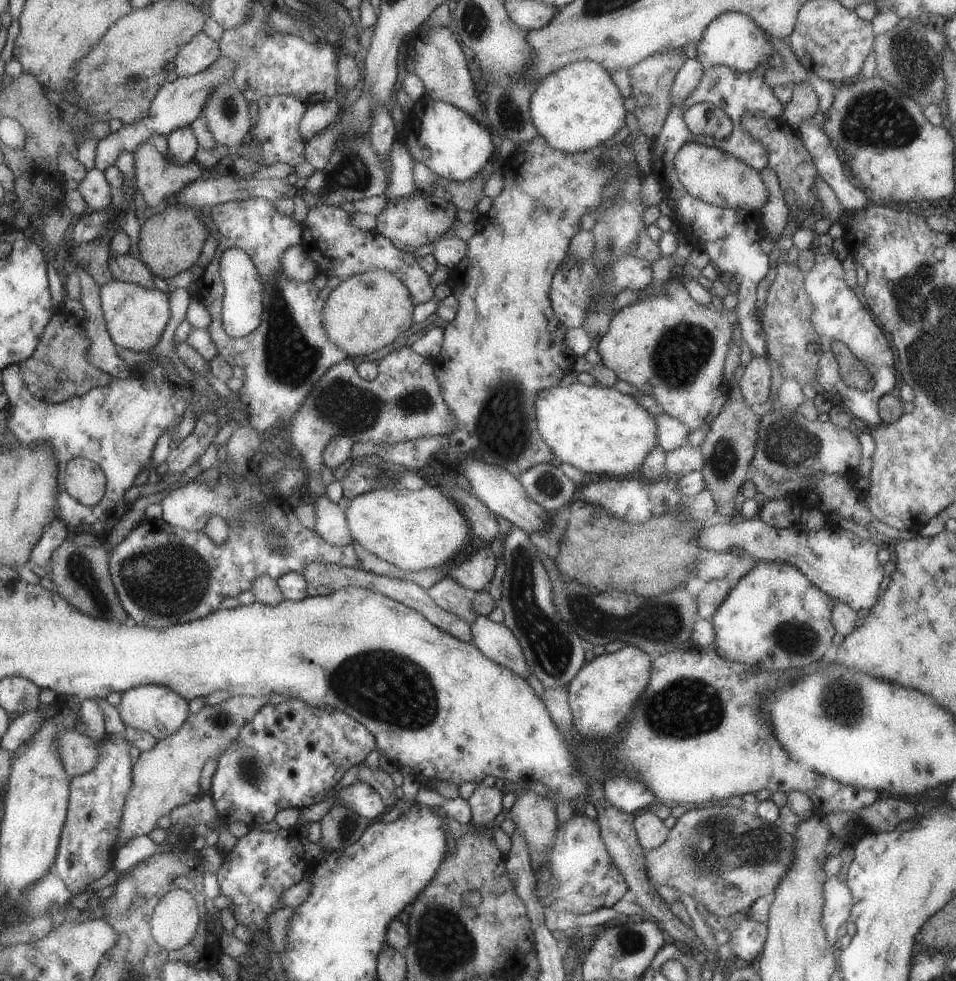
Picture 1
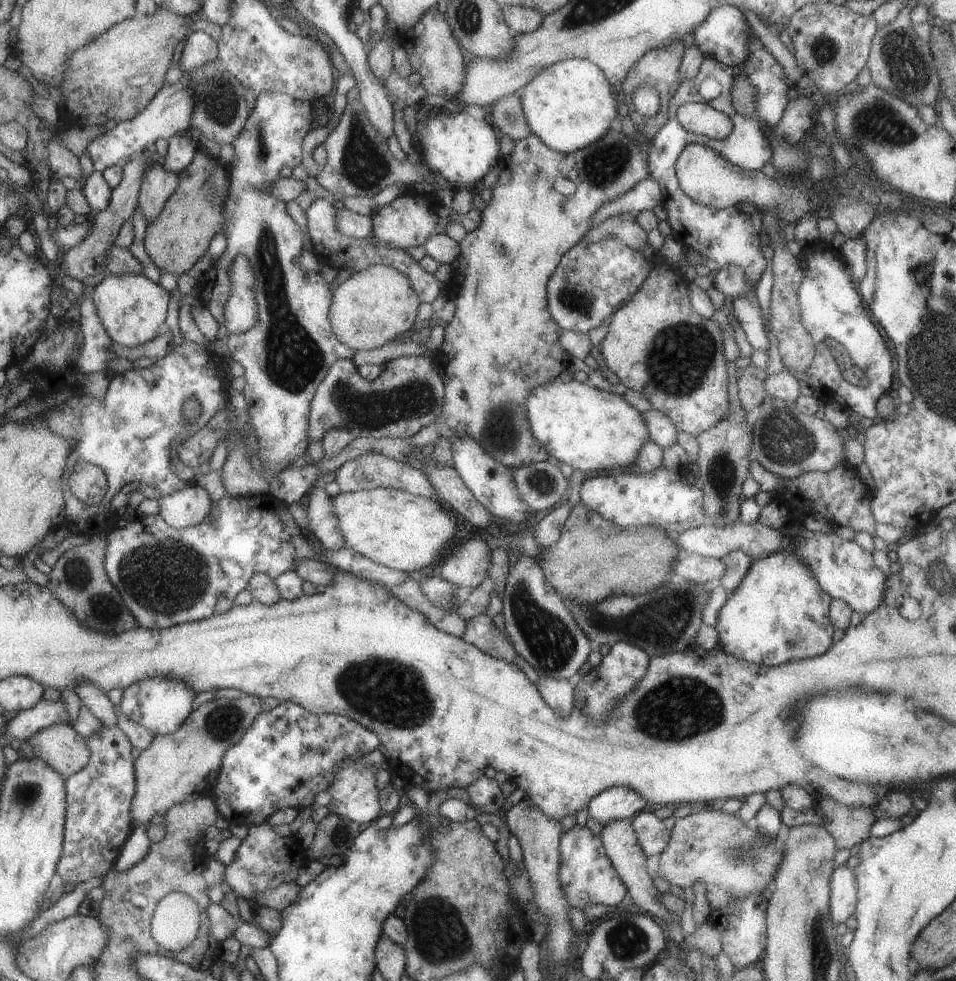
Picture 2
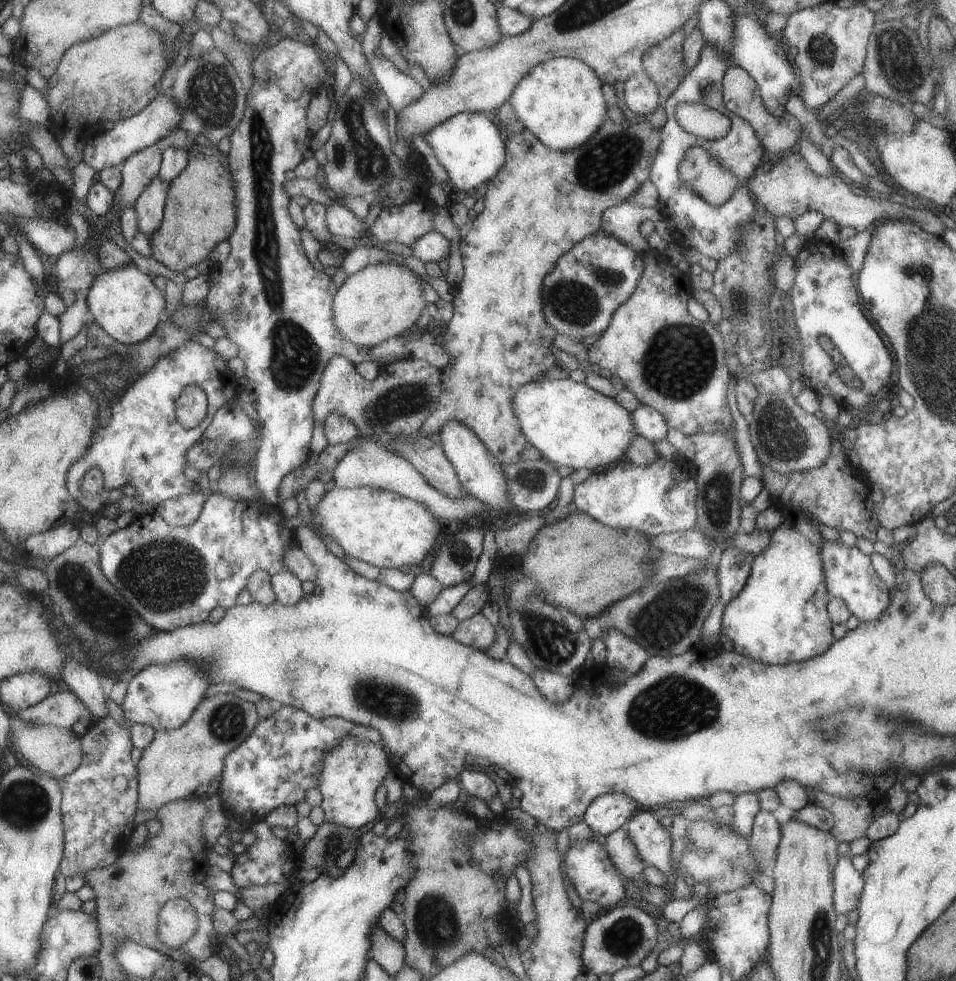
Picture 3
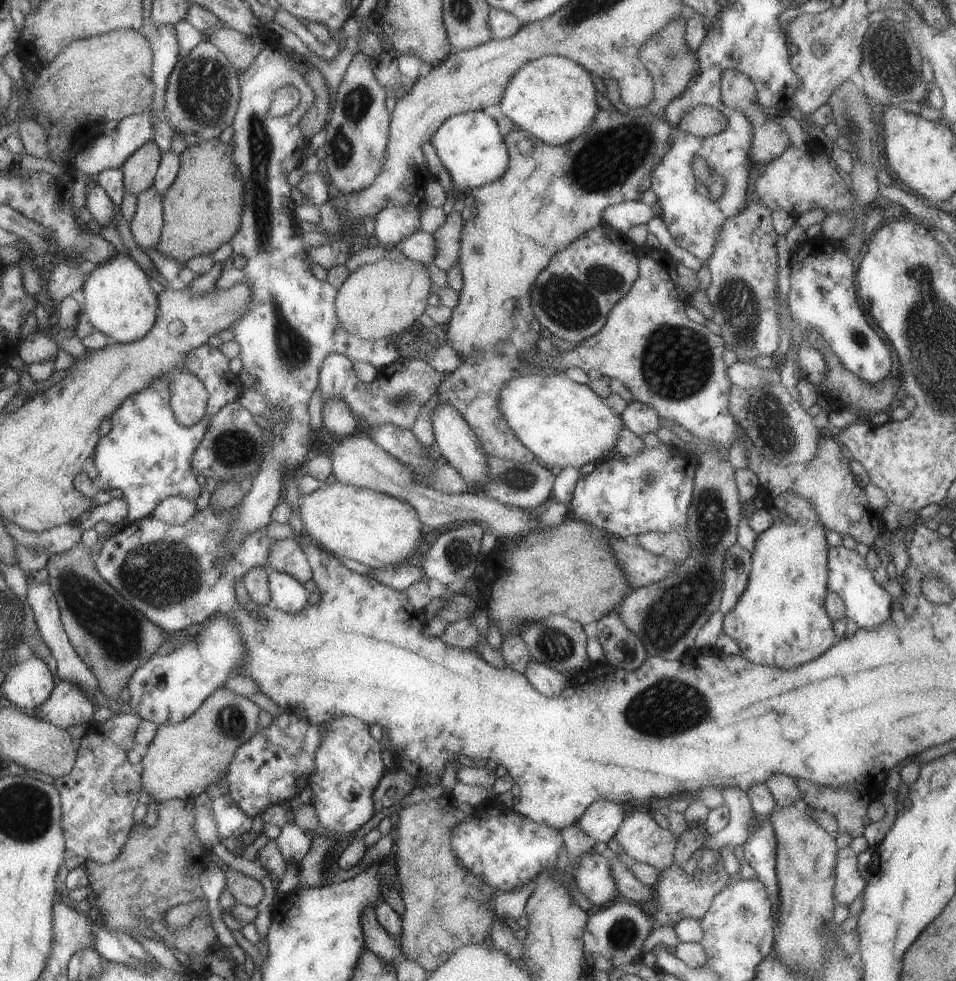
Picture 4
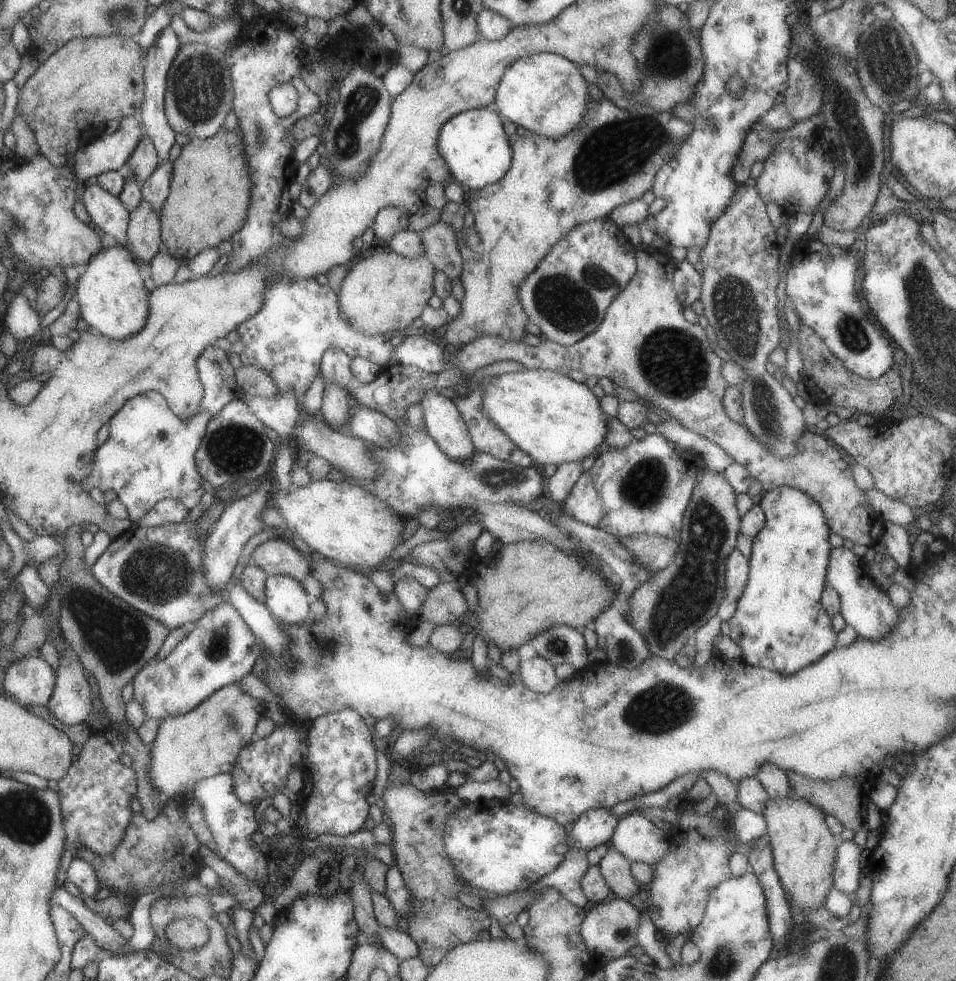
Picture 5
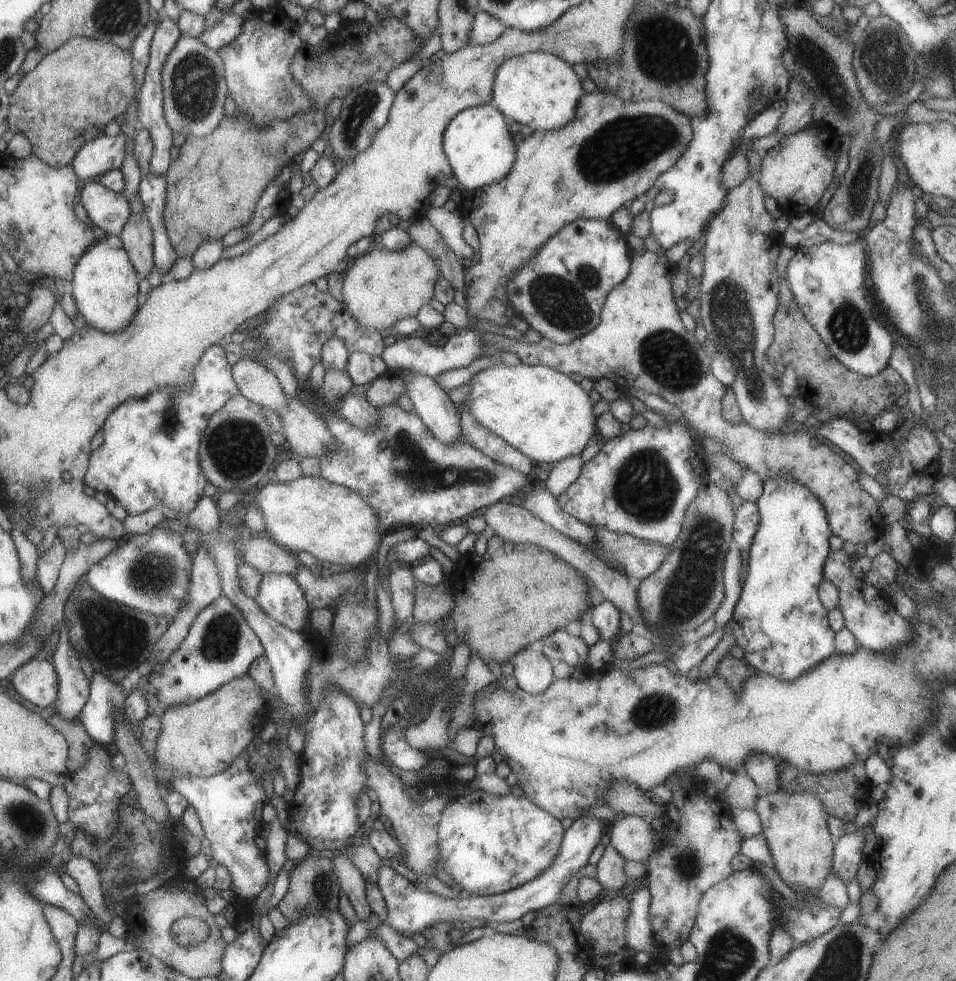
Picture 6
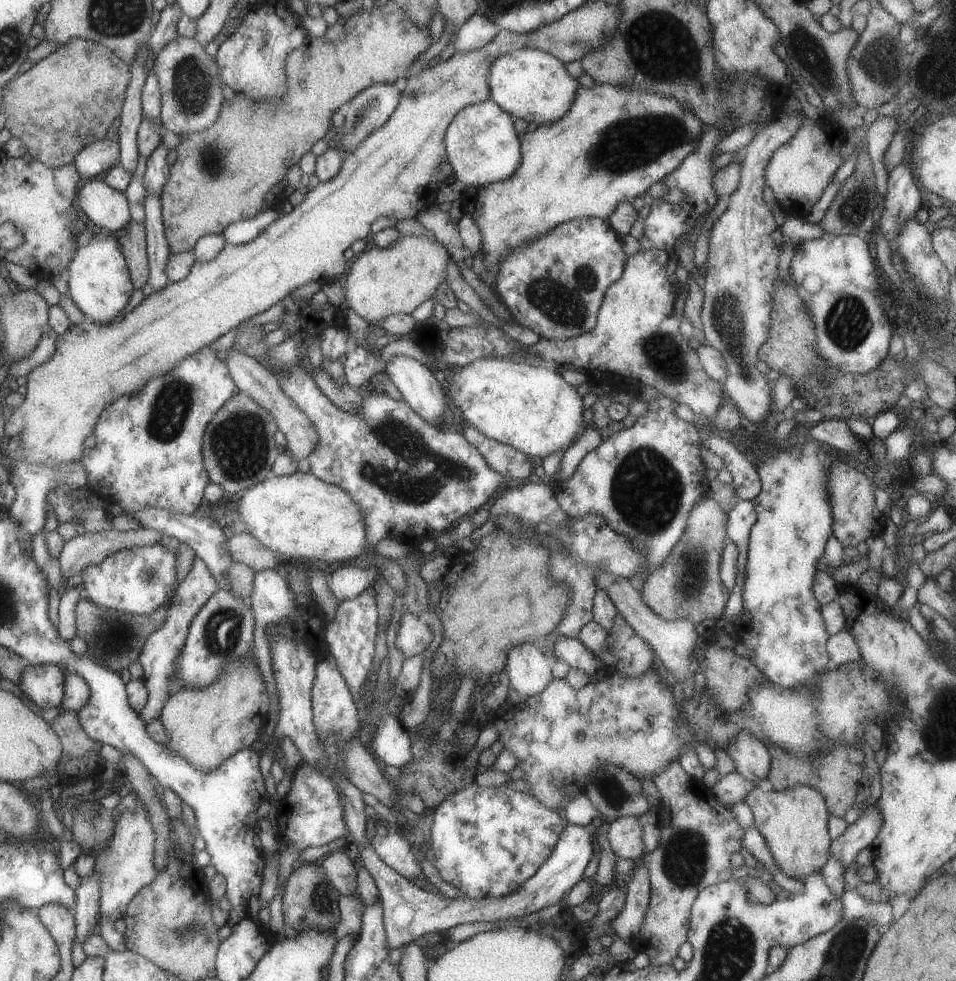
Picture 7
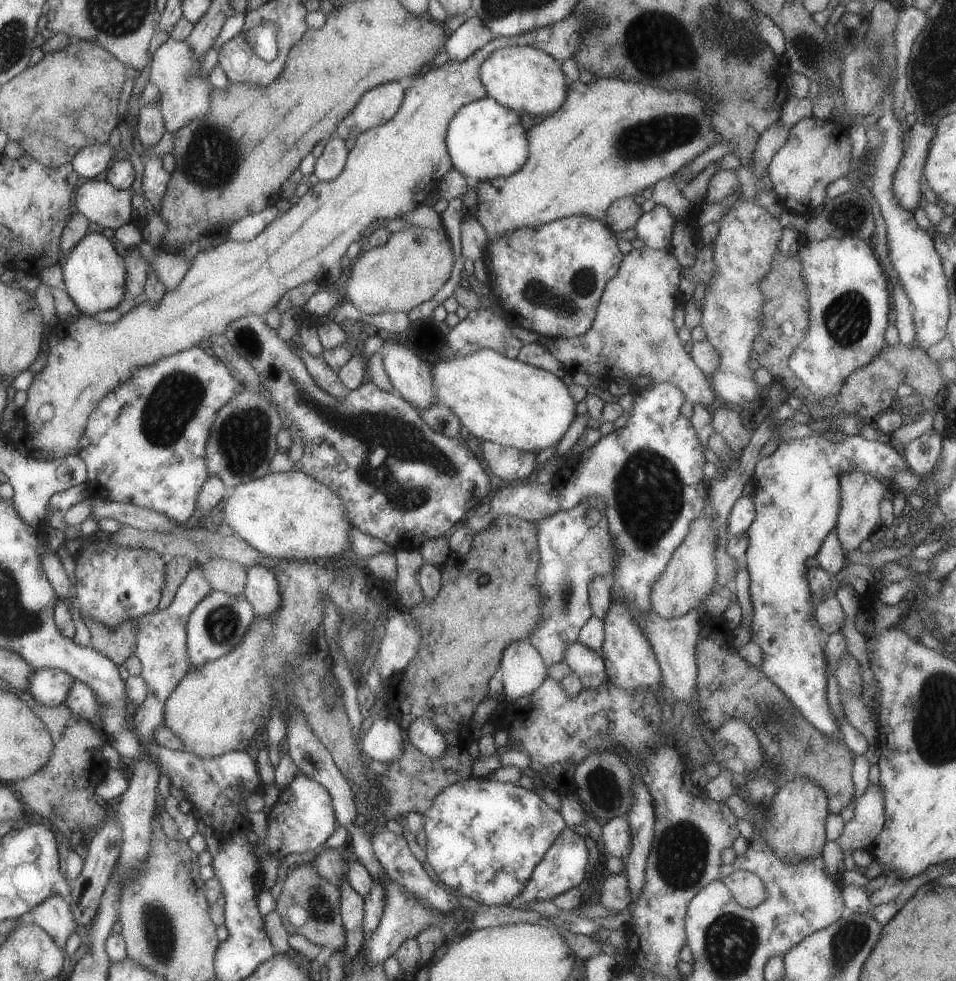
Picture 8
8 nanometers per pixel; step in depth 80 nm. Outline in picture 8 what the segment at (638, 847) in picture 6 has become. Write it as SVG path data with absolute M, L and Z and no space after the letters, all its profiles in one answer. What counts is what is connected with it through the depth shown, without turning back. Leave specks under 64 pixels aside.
M623 817L611 818L601 823L601 844L610 856L625 858L631 850L631 832Z

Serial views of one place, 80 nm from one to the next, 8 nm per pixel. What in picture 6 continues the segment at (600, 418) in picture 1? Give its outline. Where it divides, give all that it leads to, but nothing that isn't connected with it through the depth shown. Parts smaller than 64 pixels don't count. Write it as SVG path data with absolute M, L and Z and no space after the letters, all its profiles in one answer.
M519 362L517 365L491 365L476 372L468 382L470 380L470 392L463 402L468 402L472 417L535 464L554 463L571 455L580 456L581 450L595 440L598 430L591 409L594 404L589 393L584 392L579 383L569 379L569 375L543 365L529 366Z

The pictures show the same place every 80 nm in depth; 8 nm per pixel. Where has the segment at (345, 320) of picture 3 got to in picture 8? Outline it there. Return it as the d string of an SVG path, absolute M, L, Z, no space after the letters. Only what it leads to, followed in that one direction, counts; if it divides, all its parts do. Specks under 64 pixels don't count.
M408 225L405 230L389 231L384 246L365 247L361 256L352 261L345 286L347 301L363 314L407 313L430 300L443 287L450 278L453 264L454 255L445 228L431 230Z

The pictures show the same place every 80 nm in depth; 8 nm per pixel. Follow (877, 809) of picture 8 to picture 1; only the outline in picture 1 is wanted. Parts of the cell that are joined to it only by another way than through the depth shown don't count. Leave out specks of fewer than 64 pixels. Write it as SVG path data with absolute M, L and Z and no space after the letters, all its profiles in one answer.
M831 877L822 884L822 909L820 923L825 931L828 945L838 947L837 930L847 922L852 905L852 896L845 879Z

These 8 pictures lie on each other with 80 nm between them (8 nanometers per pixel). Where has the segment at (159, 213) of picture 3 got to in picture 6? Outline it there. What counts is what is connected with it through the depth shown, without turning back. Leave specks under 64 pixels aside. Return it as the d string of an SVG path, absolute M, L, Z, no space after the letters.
M131 213L118 234L123 248L139 278L149 274L154 265L152 259L152 228L147 217L141 213Z

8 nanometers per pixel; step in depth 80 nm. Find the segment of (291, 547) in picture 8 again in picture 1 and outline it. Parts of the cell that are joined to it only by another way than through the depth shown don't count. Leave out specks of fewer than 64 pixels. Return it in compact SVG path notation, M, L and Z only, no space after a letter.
M438 485L428 486L410 491L406 488L393 487L385 489L379 486L372 491L361 493L352 499L339 503L345 516L345 528L349 529L351 538L360 544L367 552L375 554L381 560L404 571L420 571L432 569L455 555L469 542L469 523L460 508L442 493Z

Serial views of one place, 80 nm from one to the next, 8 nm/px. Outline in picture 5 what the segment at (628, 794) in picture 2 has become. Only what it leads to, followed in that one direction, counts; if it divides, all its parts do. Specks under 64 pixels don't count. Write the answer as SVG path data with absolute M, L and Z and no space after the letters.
M607 807L585 810L572 824L571 842L586 852L599 844L608 845L618 820Z

